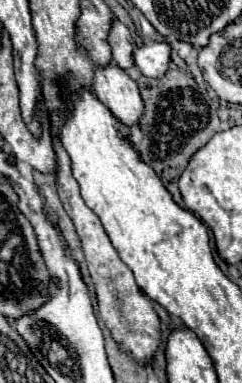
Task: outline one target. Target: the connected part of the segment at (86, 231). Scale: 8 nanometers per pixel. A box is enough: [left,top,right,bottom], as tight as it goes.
[53,137,161,363]

